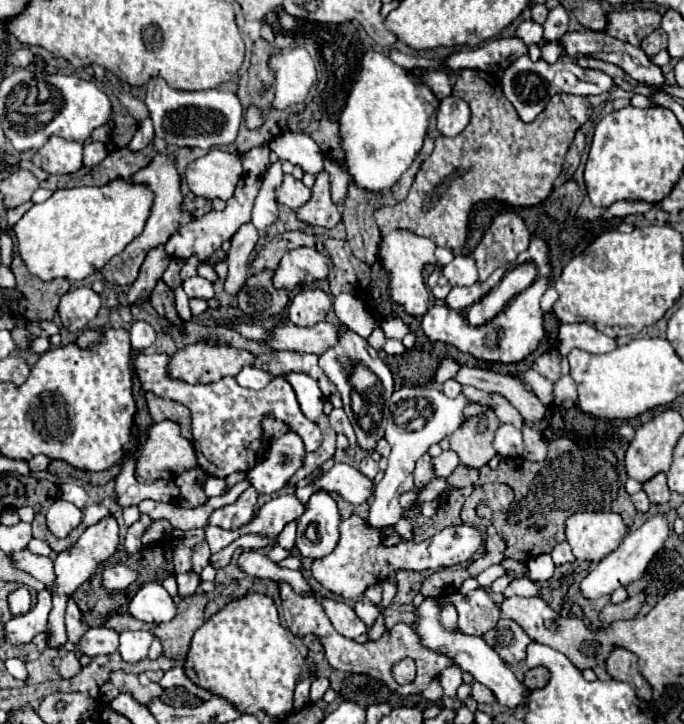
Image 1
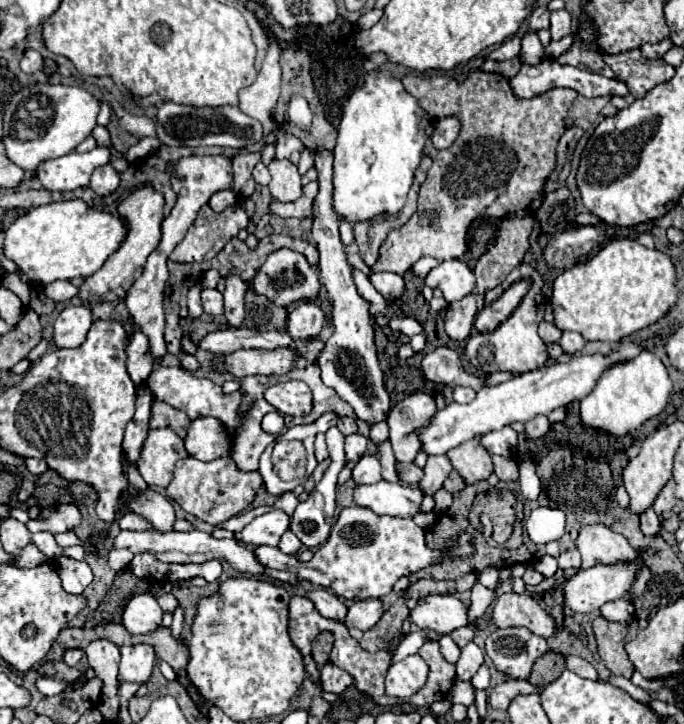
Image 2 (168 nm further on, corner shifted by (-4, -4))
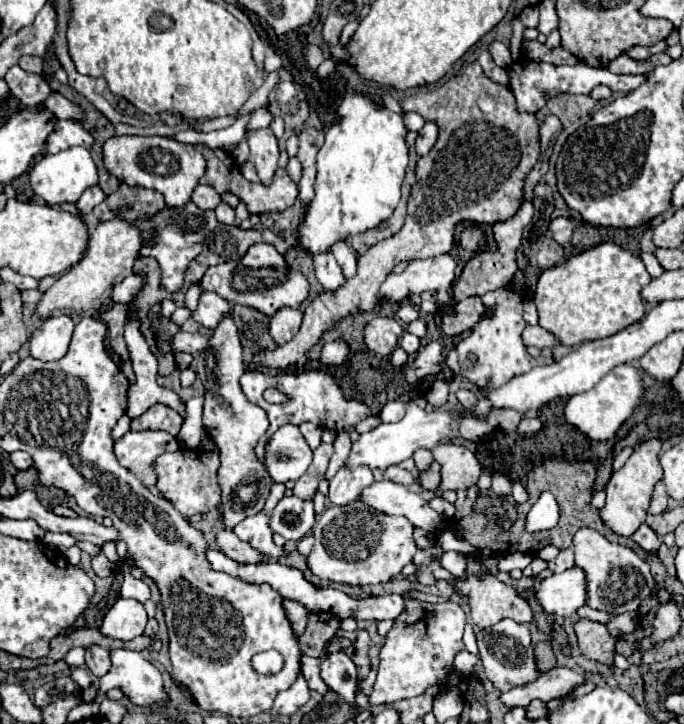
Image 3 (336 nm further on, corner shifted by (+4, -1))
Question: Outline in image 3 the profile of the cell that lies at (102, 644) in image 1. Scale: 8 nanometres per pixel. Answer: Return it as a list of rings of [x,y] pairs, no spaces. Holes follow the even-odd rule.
[[[91,645],[85,651],[85,665],[89,667],[89,671],[95,677],[103,677],[109,669],[111,669],[111,659],[109,659],[109,651],[99,647],[99,645]]]

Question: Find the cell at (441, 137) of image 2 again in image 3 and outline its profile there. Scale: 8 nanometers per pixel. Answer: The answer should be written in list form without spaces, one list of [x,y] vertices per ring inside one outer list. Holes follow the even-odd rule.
[[[433,121],[425,123],[425,127],[419,131],[419,137],[417,137],[417,143],[415,143],[417,153],[419,153],[419,155],[429,153],[429,151],[431,151],[431,147],[435,145],[437,137],[439,137],[439,127],[437,127]]]

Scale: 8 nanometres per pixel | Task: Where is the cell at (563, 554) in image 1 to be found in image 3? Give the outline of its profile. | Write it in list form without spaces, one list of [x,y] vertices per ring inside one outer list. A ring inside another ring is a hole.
[[[563,549],[559,551],[559,555],[553,561],[549,561],[549,569],[553,573],[561,573],[569,567],[573,567],[573,549]]]

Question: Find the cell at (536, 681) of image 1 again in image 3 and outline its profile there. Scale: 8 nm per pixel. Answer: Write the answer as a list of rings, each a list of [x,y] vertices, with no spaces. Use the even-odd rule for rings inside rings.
[[[541,641],[535,645],[535,663],[537,663],[537,671],[547,671],[557,665],[557,659],[549,641]]]

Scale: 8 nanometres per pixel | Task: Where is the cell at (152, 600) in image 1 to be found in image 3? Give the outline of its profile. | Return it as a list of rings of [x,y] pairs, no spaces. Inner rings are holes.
[[[119,599],[103,617],[101,633],[113,639],[129,641],[143,635],[147,625],[147,611],[137,599]]]

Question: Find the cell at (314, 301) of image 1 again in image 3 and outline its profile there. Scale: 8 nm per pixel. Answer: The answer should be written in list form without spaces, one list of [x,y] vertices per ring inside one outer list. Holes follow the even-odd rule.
[[[283,307],[271,317],[269,333],[271,333],[271,337],[275,339],[277,345],[283,345],[299,331],[301,321],[303,321],[303,311],[301,309]]]

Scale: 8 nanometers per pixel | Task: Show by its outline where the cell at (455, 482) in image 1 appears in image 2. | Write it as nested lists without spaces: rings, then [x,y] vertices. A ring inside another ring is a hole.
[[[453,470],[453,472],[447,476],[447,480],[443,482],[443,488],[445,488],[447,492],[455,494],[455,492],[459,492],[459,490],[463,490],[463,488],[465,488],[465,482],[463,482],[463,478]]]

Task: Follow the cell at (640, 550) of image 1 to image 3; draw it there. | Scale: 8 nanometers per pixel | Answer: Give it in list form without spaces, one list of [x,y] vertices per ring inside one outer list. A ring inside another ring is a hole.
[[[571,567],[563,573],[551,575],[535,589],[537,601],[551,615],[573,615],[587,603],[587,577],[579,567]]]

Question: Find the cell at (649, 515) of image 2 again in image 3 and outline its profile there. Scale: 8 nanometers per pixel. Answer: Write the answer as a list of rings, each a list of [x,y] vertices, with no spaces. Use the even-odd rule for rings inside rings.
[[[643,523],[643,525],[631,535],[631,539],[633,539],[639,547],[643,547],[645,551],[649,551],[649,553],[657,553],[657,549],[659,549],[659,545],[661,545],[657,533],[655,533],[647,523]]]

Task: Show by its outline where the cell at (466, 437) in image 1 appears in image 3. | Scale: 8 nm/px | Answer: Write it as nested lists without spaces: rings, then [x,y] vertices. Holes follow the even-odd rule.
[[[441,443],[433,449],[435,461],[441,465],[441,485],[437,493],[447,489],[469,489],[481,475],[481,465],[473,451],[455,443]]]

